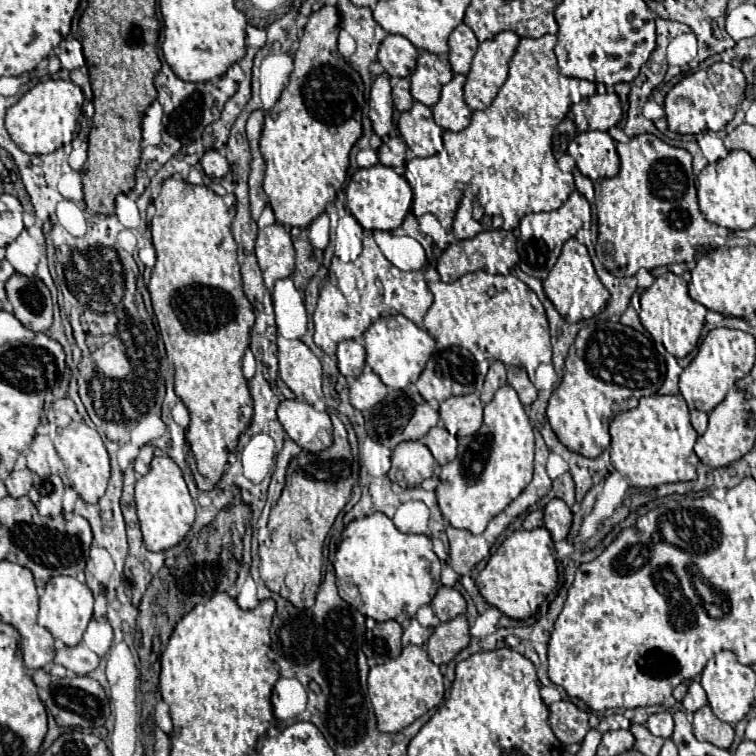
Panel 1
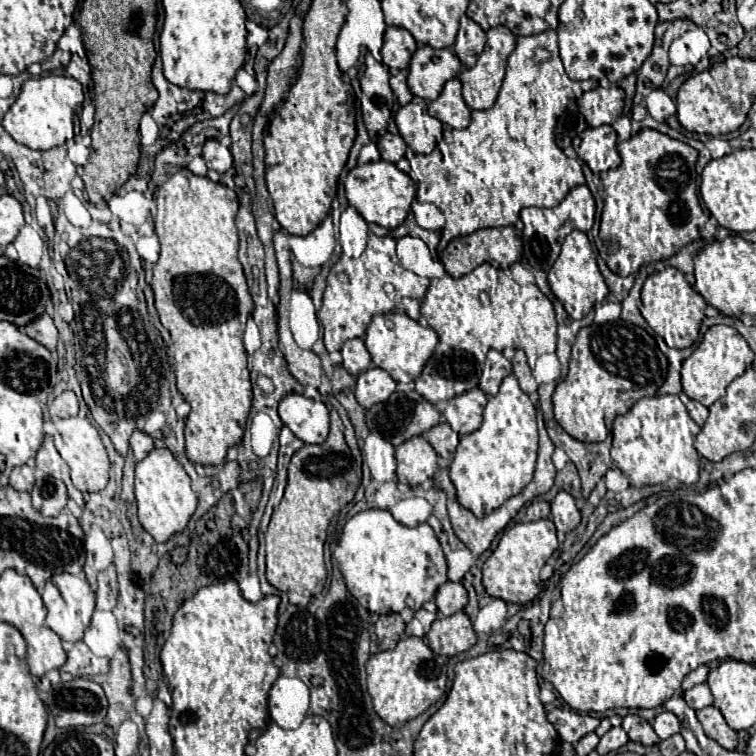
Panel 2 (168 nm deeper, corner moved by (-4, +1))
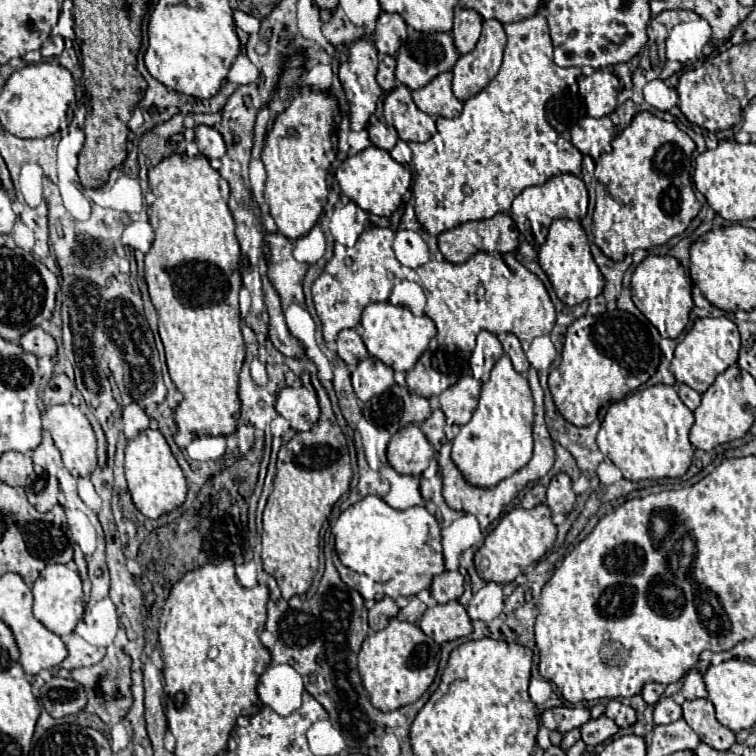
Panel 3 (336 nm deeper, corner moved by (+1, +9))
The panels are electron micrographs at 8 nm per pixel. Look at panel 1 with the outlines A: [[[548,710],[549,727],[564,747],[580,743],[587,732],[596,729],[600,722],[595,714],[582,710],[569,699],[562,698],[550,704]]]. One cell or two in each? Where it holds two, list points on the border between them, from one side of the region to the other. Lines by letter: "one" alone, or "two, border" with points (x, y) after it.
A: one

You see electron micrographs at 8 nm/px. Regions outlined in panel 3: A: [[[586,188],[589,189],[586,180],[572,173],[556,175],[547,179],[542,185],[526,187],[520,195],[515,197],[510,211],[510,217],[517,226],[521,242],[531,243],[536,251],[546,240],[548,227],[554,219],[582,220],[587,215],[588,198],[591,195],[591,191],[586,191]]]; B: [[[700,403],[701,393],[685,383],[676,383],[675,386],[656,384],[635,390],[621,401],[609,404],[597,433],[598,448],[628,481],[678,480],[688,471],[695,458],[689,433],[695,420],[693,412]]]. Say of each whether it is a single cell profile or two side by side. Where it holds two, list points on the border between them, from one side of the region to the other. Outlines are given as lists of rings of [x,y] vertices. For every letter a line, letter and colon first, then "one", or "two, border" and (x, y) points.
A: one
B: two, border (675, 386), (674, 388), (679, 398), (692, 412)

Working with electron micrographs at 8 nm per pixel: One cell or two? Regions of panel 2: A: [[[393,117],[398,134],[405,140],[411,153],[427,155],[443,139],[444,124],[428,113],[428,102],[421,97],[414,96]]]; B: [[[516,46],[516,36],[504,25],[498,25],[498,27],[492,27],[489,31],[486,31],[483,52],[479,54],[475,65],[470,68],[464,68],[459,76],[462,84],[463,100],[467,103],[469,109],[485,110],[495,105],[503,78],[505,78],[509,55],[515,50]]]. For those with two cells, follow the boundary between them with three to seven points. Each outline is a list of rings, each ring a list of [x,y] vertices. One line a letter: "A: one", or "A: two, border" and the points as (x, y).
A: one
B: one

